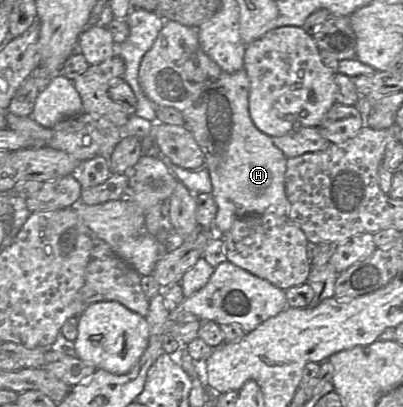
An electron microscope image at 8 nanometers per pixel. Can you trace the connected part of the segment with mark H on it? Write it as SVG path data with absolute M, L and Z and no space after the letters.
M165 21L152 47L142 58L138 79L146 96L159 107L173 107L181 112L184 125L193 134L204 153L205 168L212 182L212 196L218 211L214 222L216 235L230 230L236 219L250 214L288 216L285 173L287 159L272 137L260 131L249 112L250 79L245 69L236 73L223 71L201 48L198 31L177 21Z

